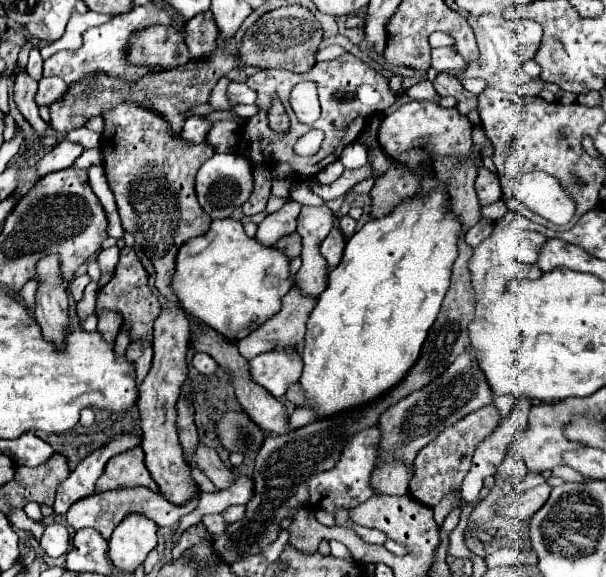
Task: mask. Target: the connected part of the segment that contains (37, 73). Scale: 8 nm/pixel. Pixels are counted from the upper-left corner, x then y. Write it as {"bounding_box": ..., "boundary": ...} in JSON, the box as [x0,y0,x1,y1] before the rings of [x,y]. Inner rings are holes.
{"bounding_box":[26,47,42,81],"boundary":[[[32,47],[32,51],[30,51],[30,61],[28,61],[26,71],[28,71],[28,75],[30,75],[34,81],[40,81],[40,79],[42,79],[42,57],[40,57],[38,47]]]}

